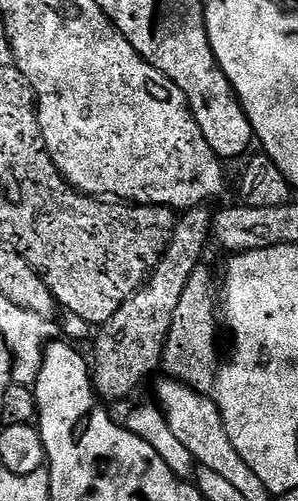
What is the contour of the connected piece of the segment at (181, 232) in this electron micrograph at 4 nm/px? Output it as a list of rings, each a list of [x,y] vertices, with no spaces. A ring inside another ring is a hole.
[[[208,204],[196,205],[194,209],[186,209],[180,214],[176,228],[173,229],[173,238],[165,248],[165,254],[145,278],[145,284],[138,289],[136,295],[127,299],[106,325],[96,330],[97,342],[93,345],[91,353],[91,372],[93,374],[93,387],[97,390],[102,402],[121,401],[129,397],[156,369],[162,364],[165,355],[165,344],[169,341],[169,332],[175,319],[175,311],[179,311],[179,303],[183,299],[183,291],[187,291],[187,283],[196,269],[202,268],[205,257],[205,248],[211,245],[214,214],[209,211]]]

